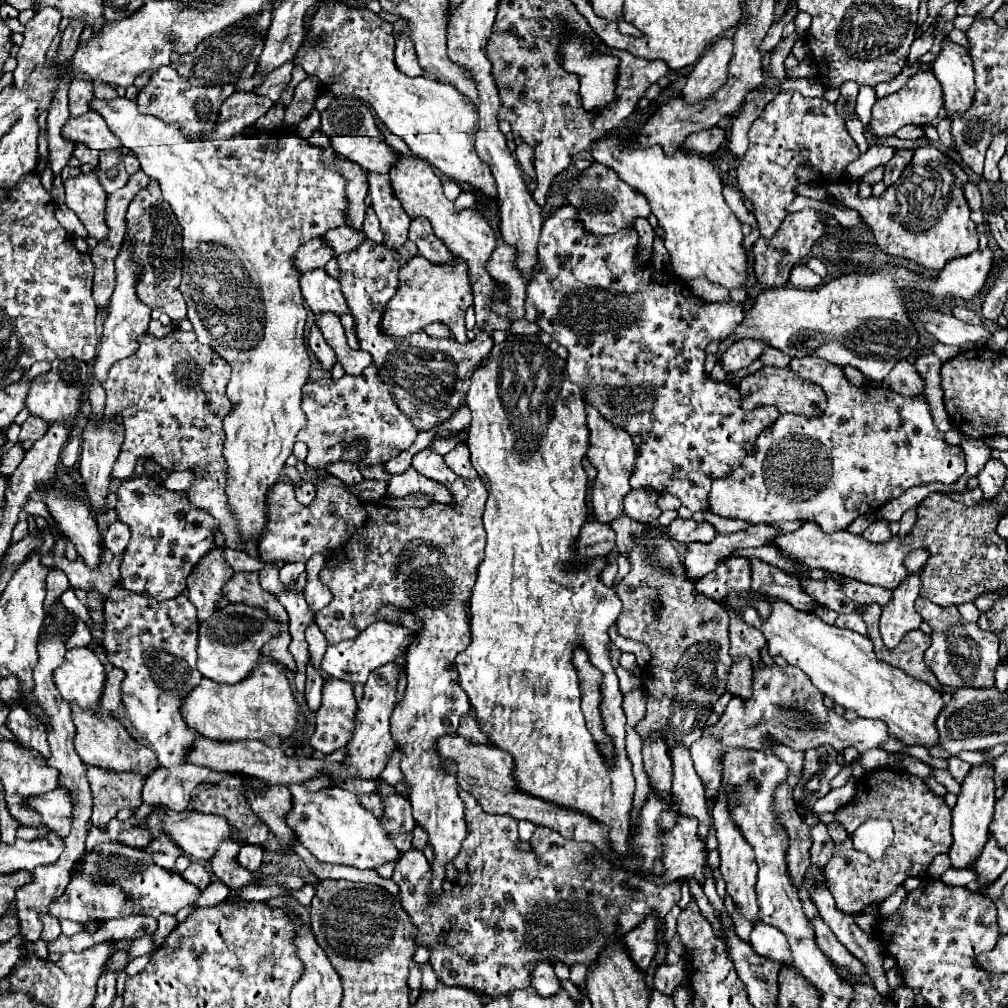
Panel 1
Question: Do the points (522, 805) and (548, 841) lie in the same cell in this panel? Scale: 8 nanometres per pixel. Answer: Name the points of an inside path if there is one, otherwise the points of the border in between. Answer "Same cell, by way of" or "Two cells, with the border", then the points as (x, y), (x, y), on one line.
Two cells, with the border (537, 827), (551, 828), (551, 831), (559, 832), (559, 835), (570, 840), (592, 843), (602, 851), (605, 857), (610, 858)

